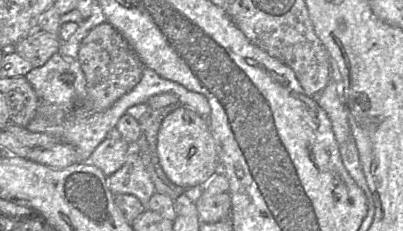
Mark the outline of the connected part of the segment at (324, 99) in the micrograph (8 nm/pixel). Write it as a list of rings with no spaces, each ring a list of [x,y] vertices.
[[[331,76],[327,85],[311,97],[327,113],[337,143],[346,142],[351,137],[351,128],[340,91],[340,82]]]

